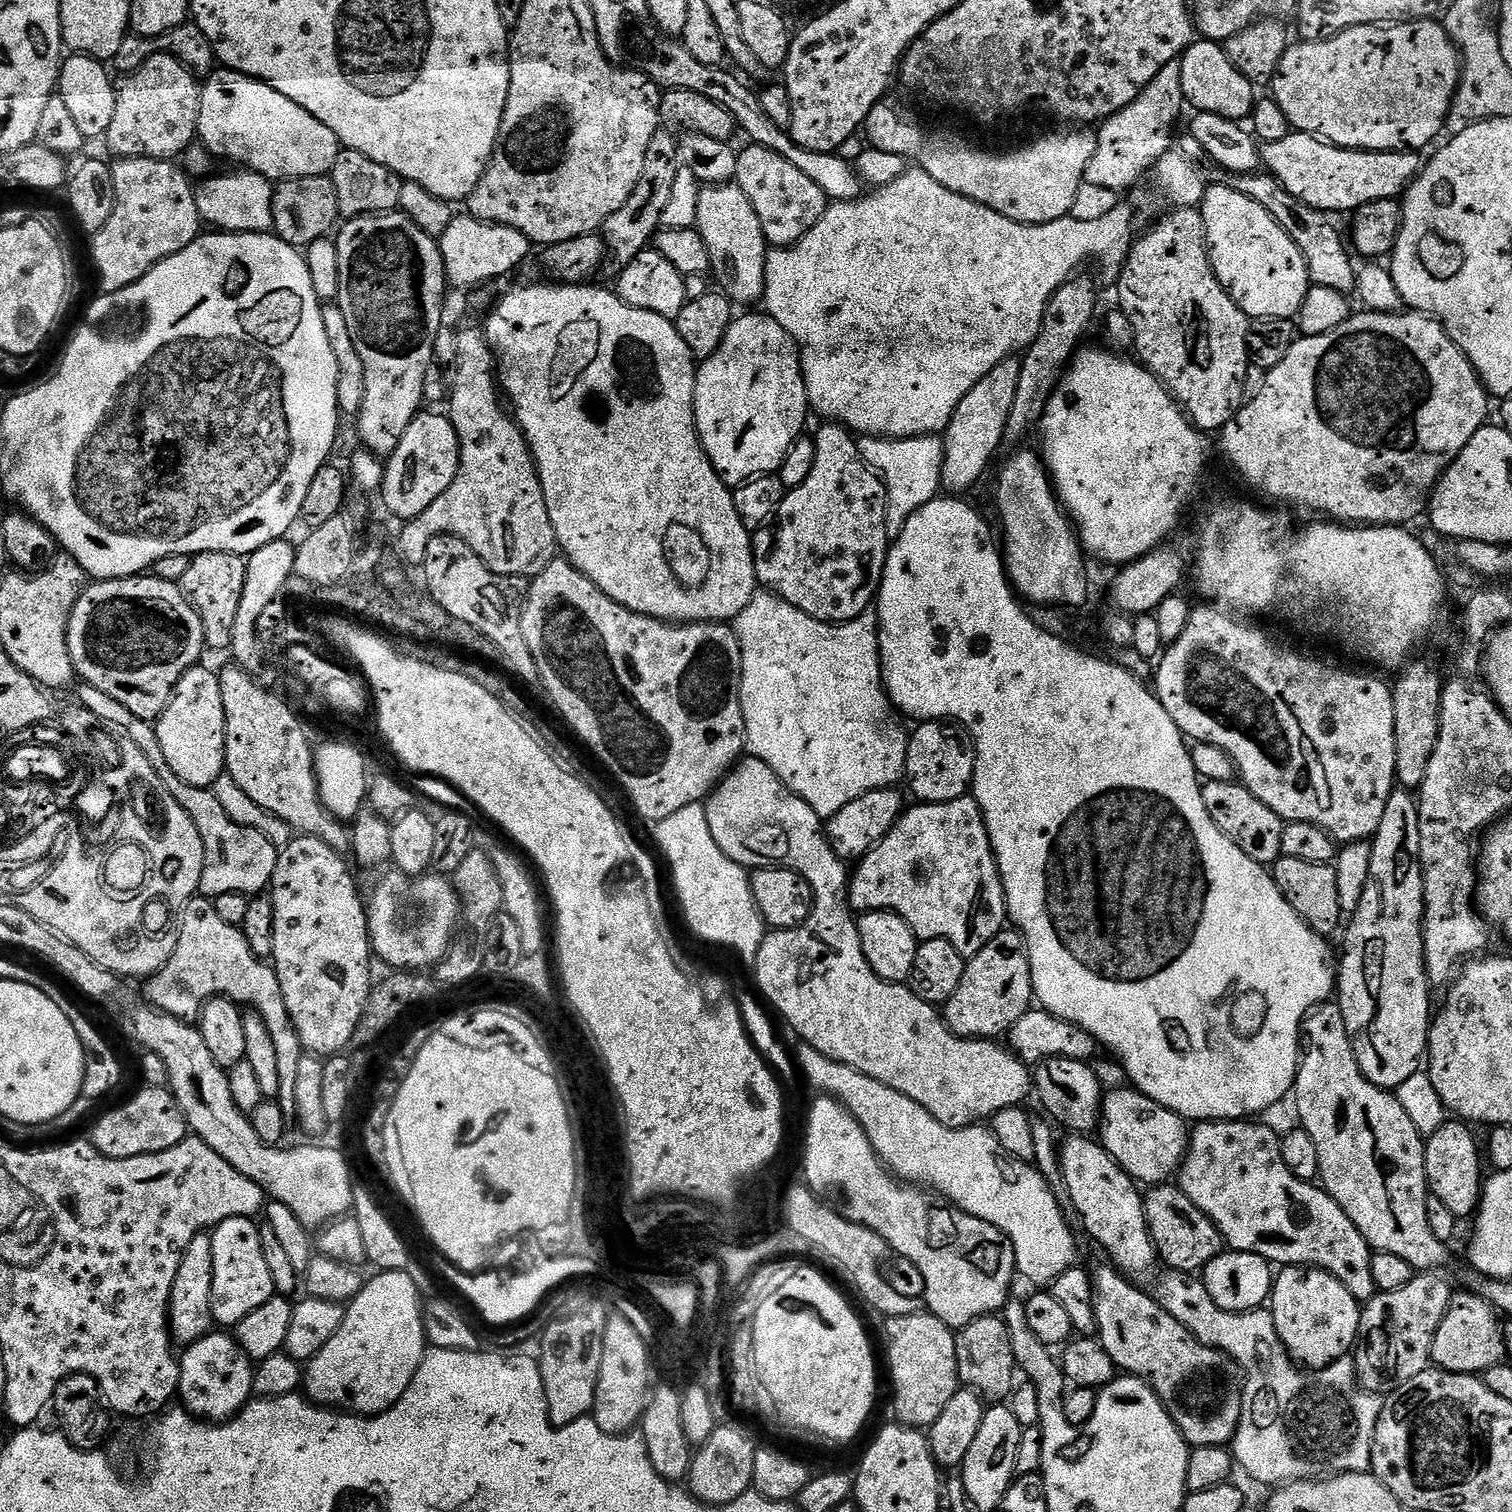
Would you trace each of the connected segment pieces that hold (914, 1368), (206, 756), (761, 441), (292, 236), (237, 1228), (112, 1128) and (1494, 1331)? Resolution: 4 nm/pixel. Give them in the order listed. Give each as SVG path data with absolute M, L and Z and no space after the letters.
M927 1310L909 1316L894 1316L883 1321L884 1332L888 1335L888 1372L892 1375L892 1392L896 1395L896 1416L899 1423L926 1430L936 1421L938 1414L950 1398L954 1398L957 1388L961 1387L956 1361L956 1332L946 1326Z
M205 666L186 670L172 691L164 713L155 721L158 742L170 770L195 788L211 789L217 778L225 775L224 735L226 734L226 710L222 706L222 686L219 675Z
M767 314L737 315L718 350L697 367L694 390L696 433L722 482L739 486L753 476L779 473L792 443L805 431L804 415L809 412L808 391L804 385L804 372L800 369L800 350L790 334L786 334L783 326Z
M331 175L290 178L279 181L273 187L272 227L275 235L297 250L307 249L315 240L325 239L337 227L340 219L338 194Z
M235 1216L226 1222L217 1224L211 1233L212 1249L214 1250L214 1286L212 1287L212 1318L217 1325L235 1326L247 1315L267 1300L277 1295L274 1278L270 1278L270 1269L266 1266L266 1254L262 1254L262 1238L255 1219L247 1216Z
M141 1087L141 1092L133 1100L128 1100L125 1104L120 1104L117 1108L112 1108L96 1125L92 1128L90 1142L106 1158L138 1158L146 1154L155 1152L165 1152L174 1146L178 1146L182 1141L189 1139L190 1129L182 1110L178 1106L175 1096L167 1087L150 1088Z
M1453 1291L1446 1314L1434 1334L1431 1363L1445 1372L1483 1374L1490 1366L1501 1363L1504 1355L1504 1328L1496 1309L1475 1291Z

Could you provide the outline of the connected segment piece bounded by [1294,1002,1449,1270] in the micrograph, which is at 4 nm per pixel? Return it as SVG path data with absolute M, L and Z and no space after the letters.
M1325 1002L1311 1009L1304 1018L1302 1032L1306 1037L1306 1043L1302 1048L1300 1068L1296 1072L1294 1097L1296 1096L1296 1112L1300 1115L1300 1120L1298 1120L1299 1127L1304 1128L1306 1134L1310 1134L1310 1139L1313 1140L1314 1146L1318 1150L1319 1183L1324 1191L1332 1195L1334 1202L1338 1202L1338 1206L1342 1206L1342 1210L1346 1210L1346 1218L1350 1218L1350 1222L1354 1222L1354 1226L1358 1226L1362 1238L1366 1238L1366 1242L1375 1251L1398 1254L1398 1258L1406 1258L1406 1262L1410 1262L1410 1266L1414 1270L1443 1269L1445 1267L1444 1263L1448 1260L1449 1245L1443 1240L1434 1238L1434 1230L1430 1230L1430 1222L1426 1222L1426 1198L1430 1193L1428 1191L1428 1175L1424 1169L1425 1137L1420 1135L1419 1130L1414 1126L1414 1122L1410 1122L1410 1118L1406 1115L1406 1110L1402 1110L1402 1106L1396 1100L1395 1095L1391 1091L1374 1086L1362 1074L1362 1070L1354 1058L1354 1050L1346 1030L1346 1018L1342 1018L1342 1010L1339 1003Z

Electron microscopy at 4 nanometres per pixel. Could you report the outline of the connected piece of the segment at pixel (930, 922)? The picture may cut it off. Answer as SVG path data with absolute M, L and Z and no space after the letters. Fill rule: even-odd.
M971 794L957 800L951 800L950 802L942 802L941 804L916 802L913 805L913 808L911 805L907 810L900 813L900 817L896 820L896 825L884 835L882 842L878 842L878 846L874 846L855 865L856 872L854 868L848 881L848 903L853 913L856 914L863 914L865 912L896 912L908 923L910 930L916 935L917 941L948 940L965 958L971 958L978 954L978 950L982 950L982 946L986 946L991 942L1006 924L1004 884L1000 880L996 856L992 853L992 843L984 825L984 815L978 806L976 797ZM920 871L928 872L928 880L924 880L924 876Z

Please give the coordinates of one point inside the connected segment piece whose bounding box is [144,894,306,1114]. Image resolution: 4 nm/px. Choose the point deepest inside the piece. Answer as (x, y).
(210, 958)

